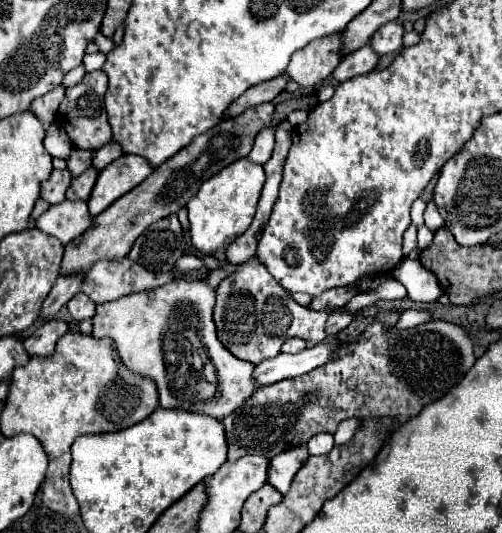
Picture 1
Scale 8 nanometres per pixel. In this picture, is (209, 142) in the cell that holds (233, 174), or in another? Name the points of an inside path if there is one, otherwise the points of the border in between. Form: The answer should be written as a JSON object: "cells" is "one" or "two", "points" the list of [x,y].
{"cells":"two","points":[[186,206],[188,201],[200,190],[204,181],[211,179],[216,173],[224,170],[224,167],[232,165],[238,159],[247,158]]}

